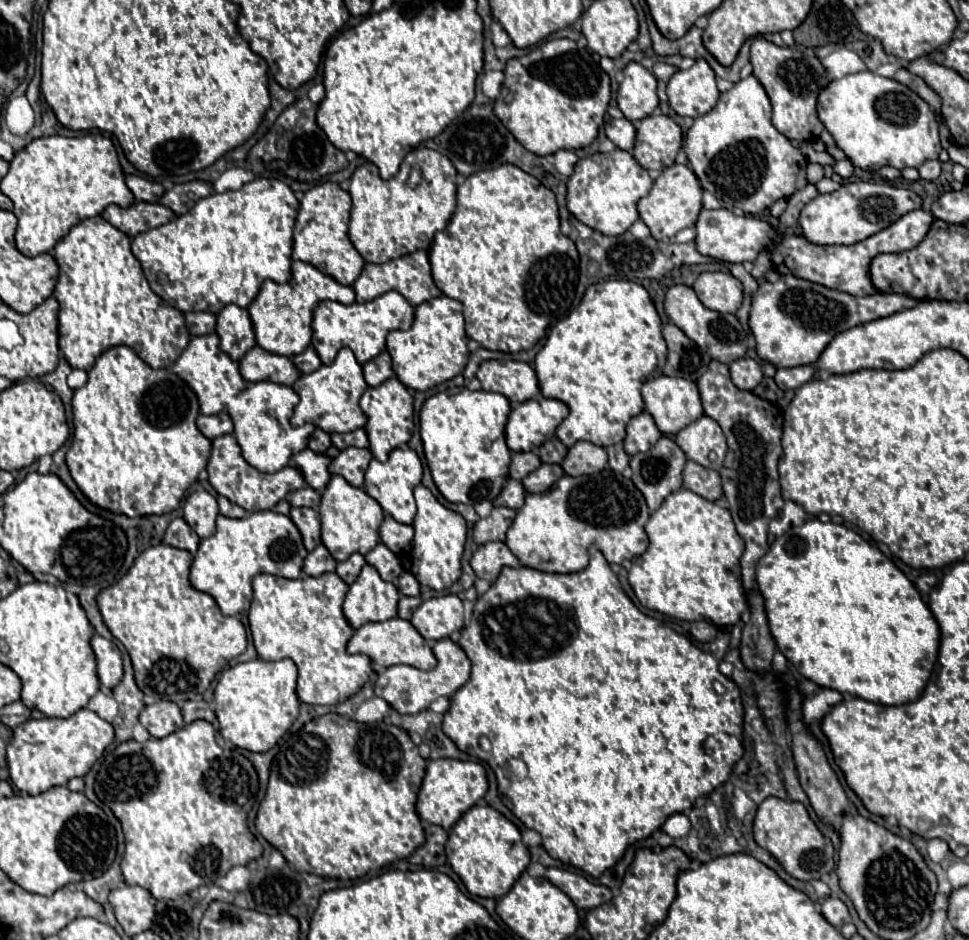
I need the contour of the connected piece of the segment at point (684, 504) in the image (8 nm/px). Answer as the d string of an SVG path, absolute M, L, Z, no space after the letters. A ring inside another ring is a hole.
M681 488L655 510L645 526L649 548L629 570L629 582L645 608L679 620L709 620L731 626L747 612L739 556L745 550L727 508Z

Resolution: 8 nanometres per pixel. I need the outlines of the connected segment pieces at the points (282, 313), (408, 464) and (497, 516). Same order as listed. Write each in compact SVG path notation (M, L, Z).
M295 260L293 262L293 276L285 284L277 284L273 280L263 282L257 298L247 308L255 326L257 344L267 352L281 354L281 356L297 356L309 344L313 336L313 310L323 300L337 300L337 302L355 302L355 290L351 286L339 284L333 276L317 270L315 266Z
M395 448L389 454L387 462L371 460L371 464L365 472L365 492L381 504L385 514L393 516L401 524L413 524L413 518L417 514L413 488L421 484L421 478L423 478L423 466L421 466L421 460L419 460L417 452L411 450L411 448L405 448L405 450Z
M505 506L493 508L493 512L487 518L481 518L475 524L473 540L477 544L485 544L485 542L491 542L491 540L505 540L505 532L513 524L515 514L517 514L515 510L505 508Z

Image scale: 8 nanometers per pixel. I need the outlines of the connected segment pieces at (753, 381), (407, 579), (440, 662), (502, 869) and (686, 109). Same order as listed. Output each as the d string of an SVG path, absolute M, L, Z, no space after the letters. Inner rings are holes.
M753 358L735 360L729 370L733 384L741 390L753 390L763 380L763 364Z
M405 572L405 574L399 576L397 588L399 588L399 592L405 594L405 596L419 596L419 582L417 582L417 578L415 578L413 574L409 574L409 572Z
M449 638L433 642L433 654L437 658L437 666L433 670L419 670L407 664L389 666L383 674L379 674L377 684L375 684L375 694L387 700L401 714L417 714L429 708L429 704L437 700L439 696L453 696L469 680L471 662L465 650Z
M477 804L461 816L461 820L449 830L445 852L451 868L473 896L505 896L529 866L529 850L521 842L519 828L487 804Z
M701 58L691 68L677 70L667 84L667 96L679 116L697 118L707 114L719 100L713 68Z

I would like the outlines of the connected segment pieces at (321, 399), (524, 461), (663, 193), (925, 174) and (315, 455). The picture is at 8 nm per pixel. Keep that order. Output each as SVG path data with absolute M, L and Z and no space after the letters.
M343 348L333 364L323 364L319 370L311 374L303 374L293 390L299 394L299 404L295 406L295 414L291 418L293 426L301 426L305 422L313 422L317 428L333 434L333 432L353 432L367 424L367 416L363 414L359 400L365 392L367 382L363 378L363 368L355 360L355 354L349 348Z
M515 452L509 476L515 480L523 480L529 472L537 470L541 466L541 458L535 452Z
M673 164L673 166L665 168L655 178L655 184L653 184L651 192L645 198L639 200L639 204L637 204L639 216L649 226L651 236L655 240L671 238L679 230L695 226L697 216L701 212L701 194L703 194L703 188L699 186L699 180L695 176L695 172L685 164Z
M927 160L921 168L919 168L919 174L923 180L935 180L939 178L941 174L941 164L939 162L933 162L933 160Z
M305 448L291 458L291 464L301 468L305 482L311 488L315 488L317 492L323 492L327 488L331 480L331 472L329 472L331 458L327 454L319 454L319 452L313 452L311 448Z

